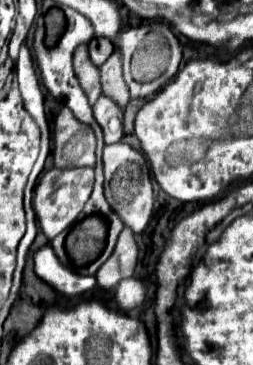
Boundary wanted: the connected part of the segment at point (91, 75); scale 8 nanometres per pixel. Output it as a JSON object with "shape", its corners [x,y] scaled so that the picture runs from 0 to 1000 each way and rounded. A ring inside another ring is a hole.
{"shape":[[[340,123],[300,129],[300,140],[292,140],[292,195],[364,288],[395,260],[395,189],[364,173]]]}

